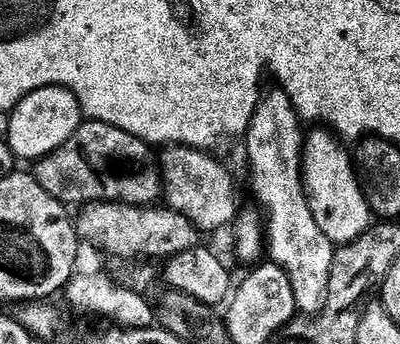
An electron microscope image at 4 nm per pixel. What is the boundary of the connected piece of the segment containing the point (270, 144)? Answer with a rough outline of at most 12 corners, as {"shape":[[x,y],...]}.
{"shape":[[284,89],[243,143],[268,257],[298,311],[325,303],[335,247],[305,198],[302,119]]}

